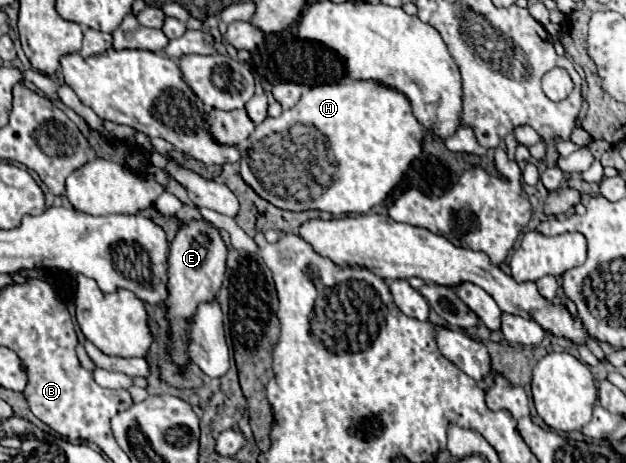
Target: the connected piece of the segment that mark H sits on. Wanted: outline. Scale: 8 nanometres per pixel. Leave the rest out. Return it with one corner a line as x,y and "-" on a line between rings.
340,78
334,84
310,87
294,108
282,112
280,118
266,118
260,126
256,126
256,130
250,134
252,146
240,160
240,174
258,196
280,210
322,210
334,216
366,214
372,210
372,206
384,202
402,174
408,170
410,162
420,156
422,138
424,132
404,94
376,82
354,82
350,78

